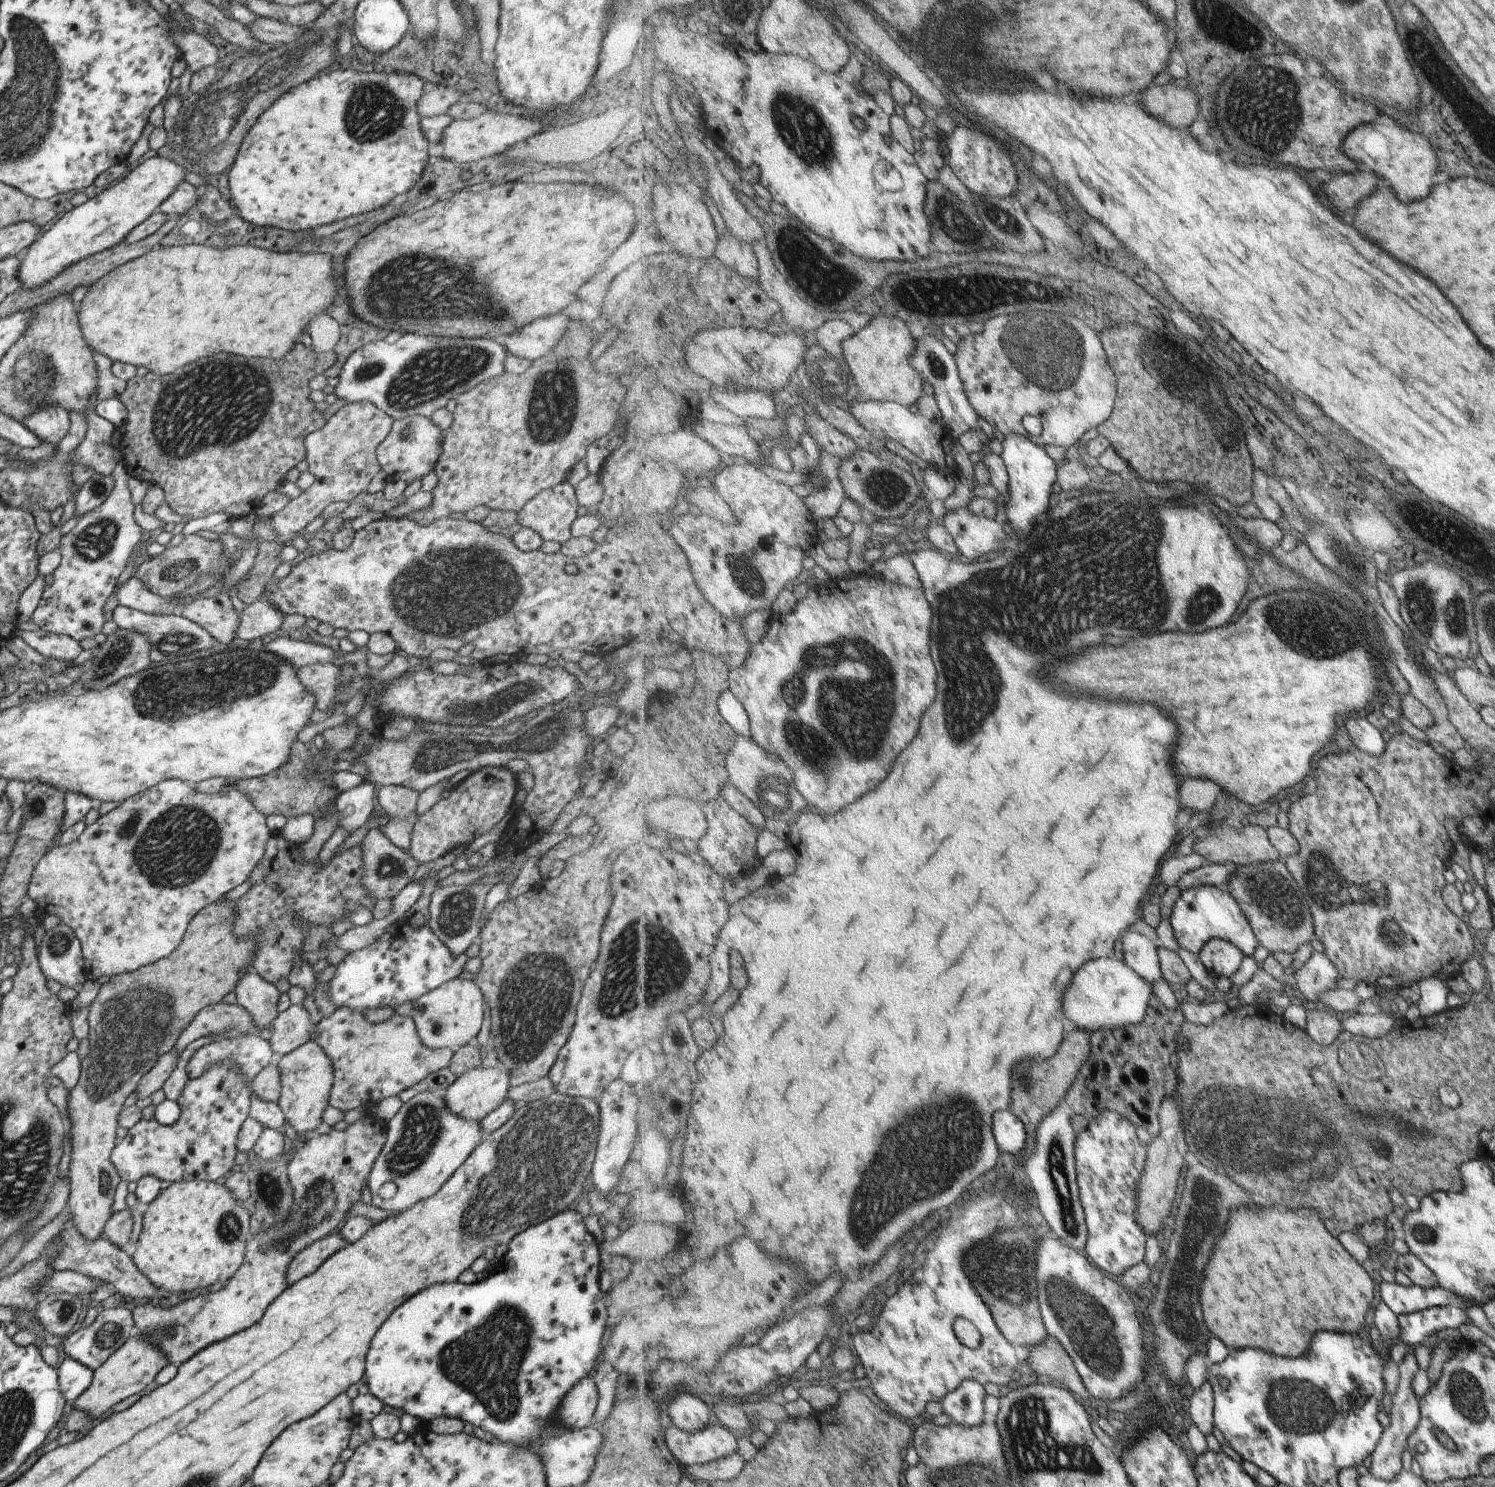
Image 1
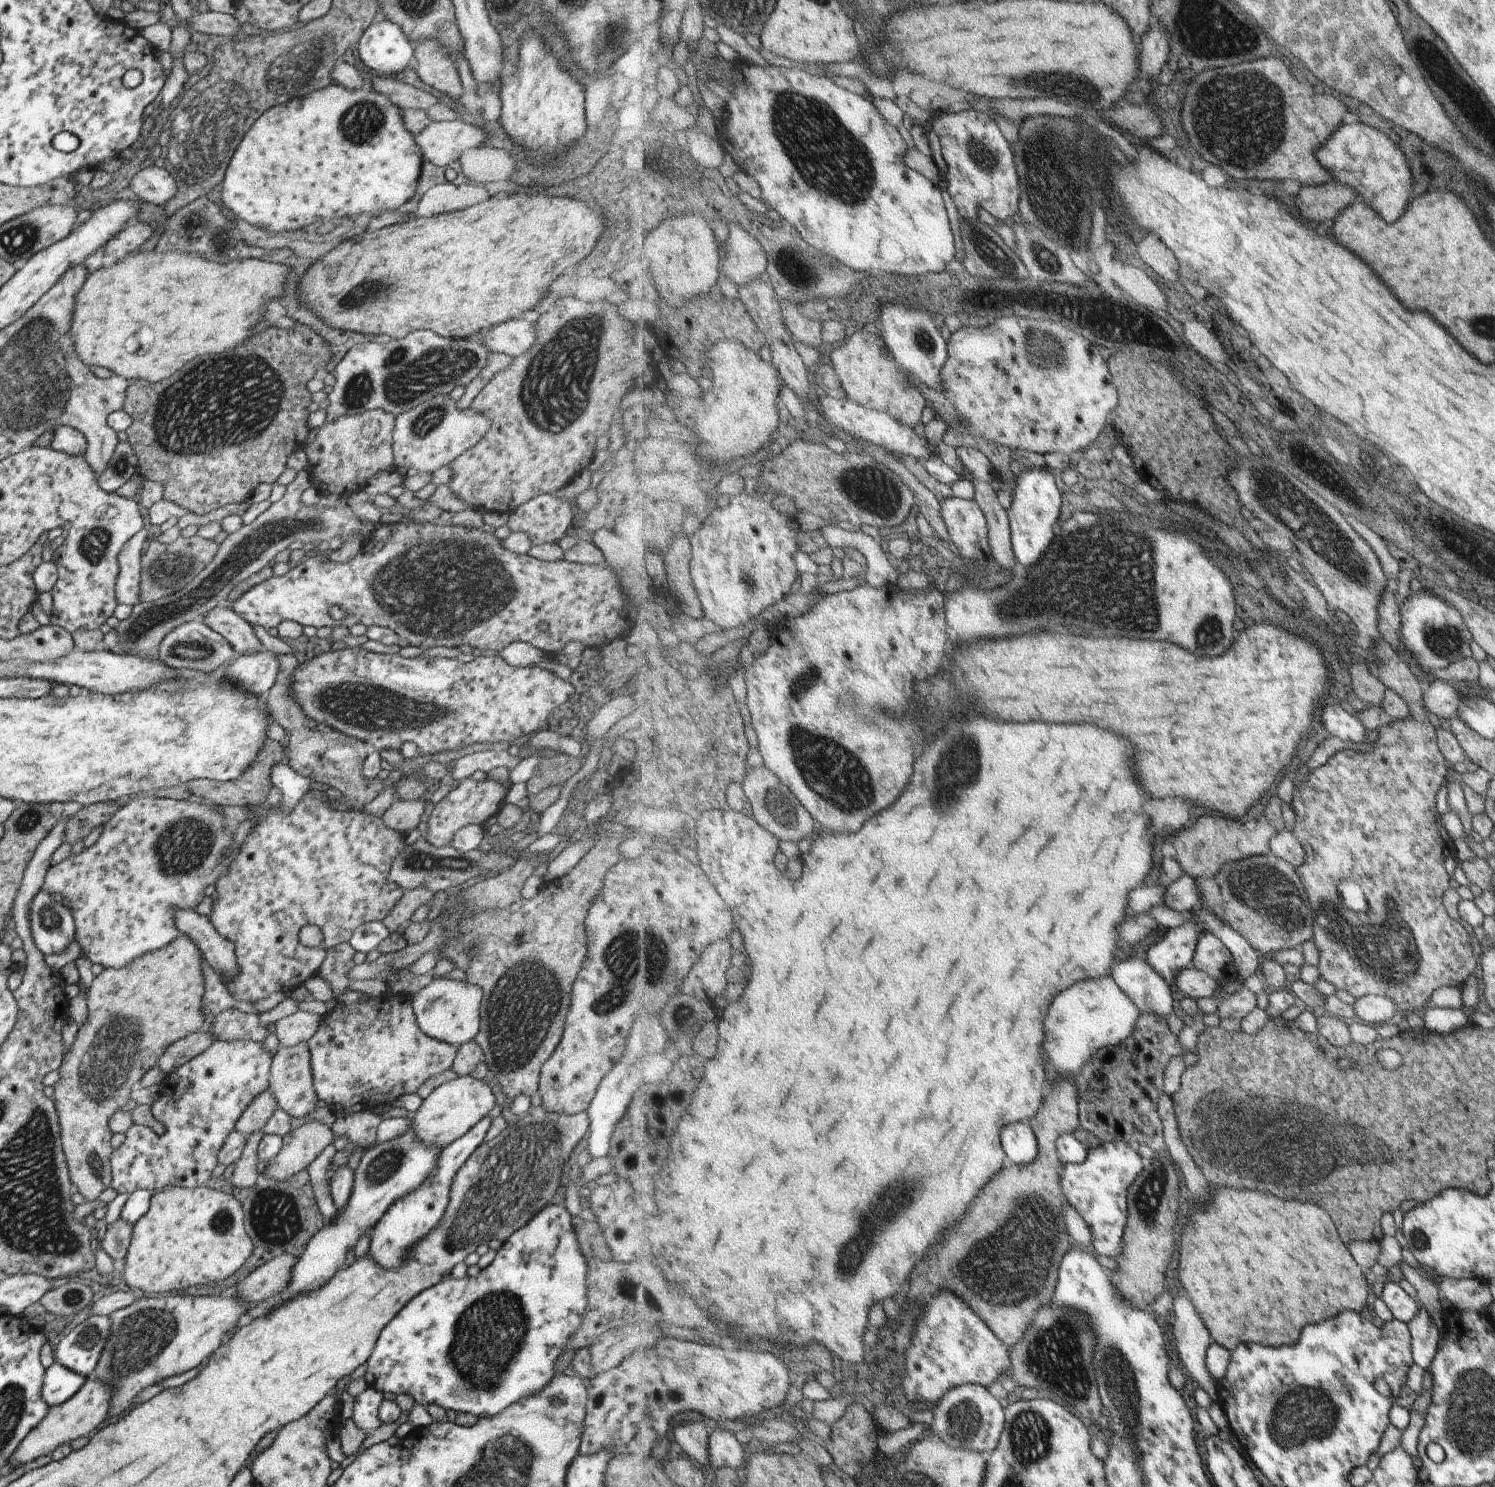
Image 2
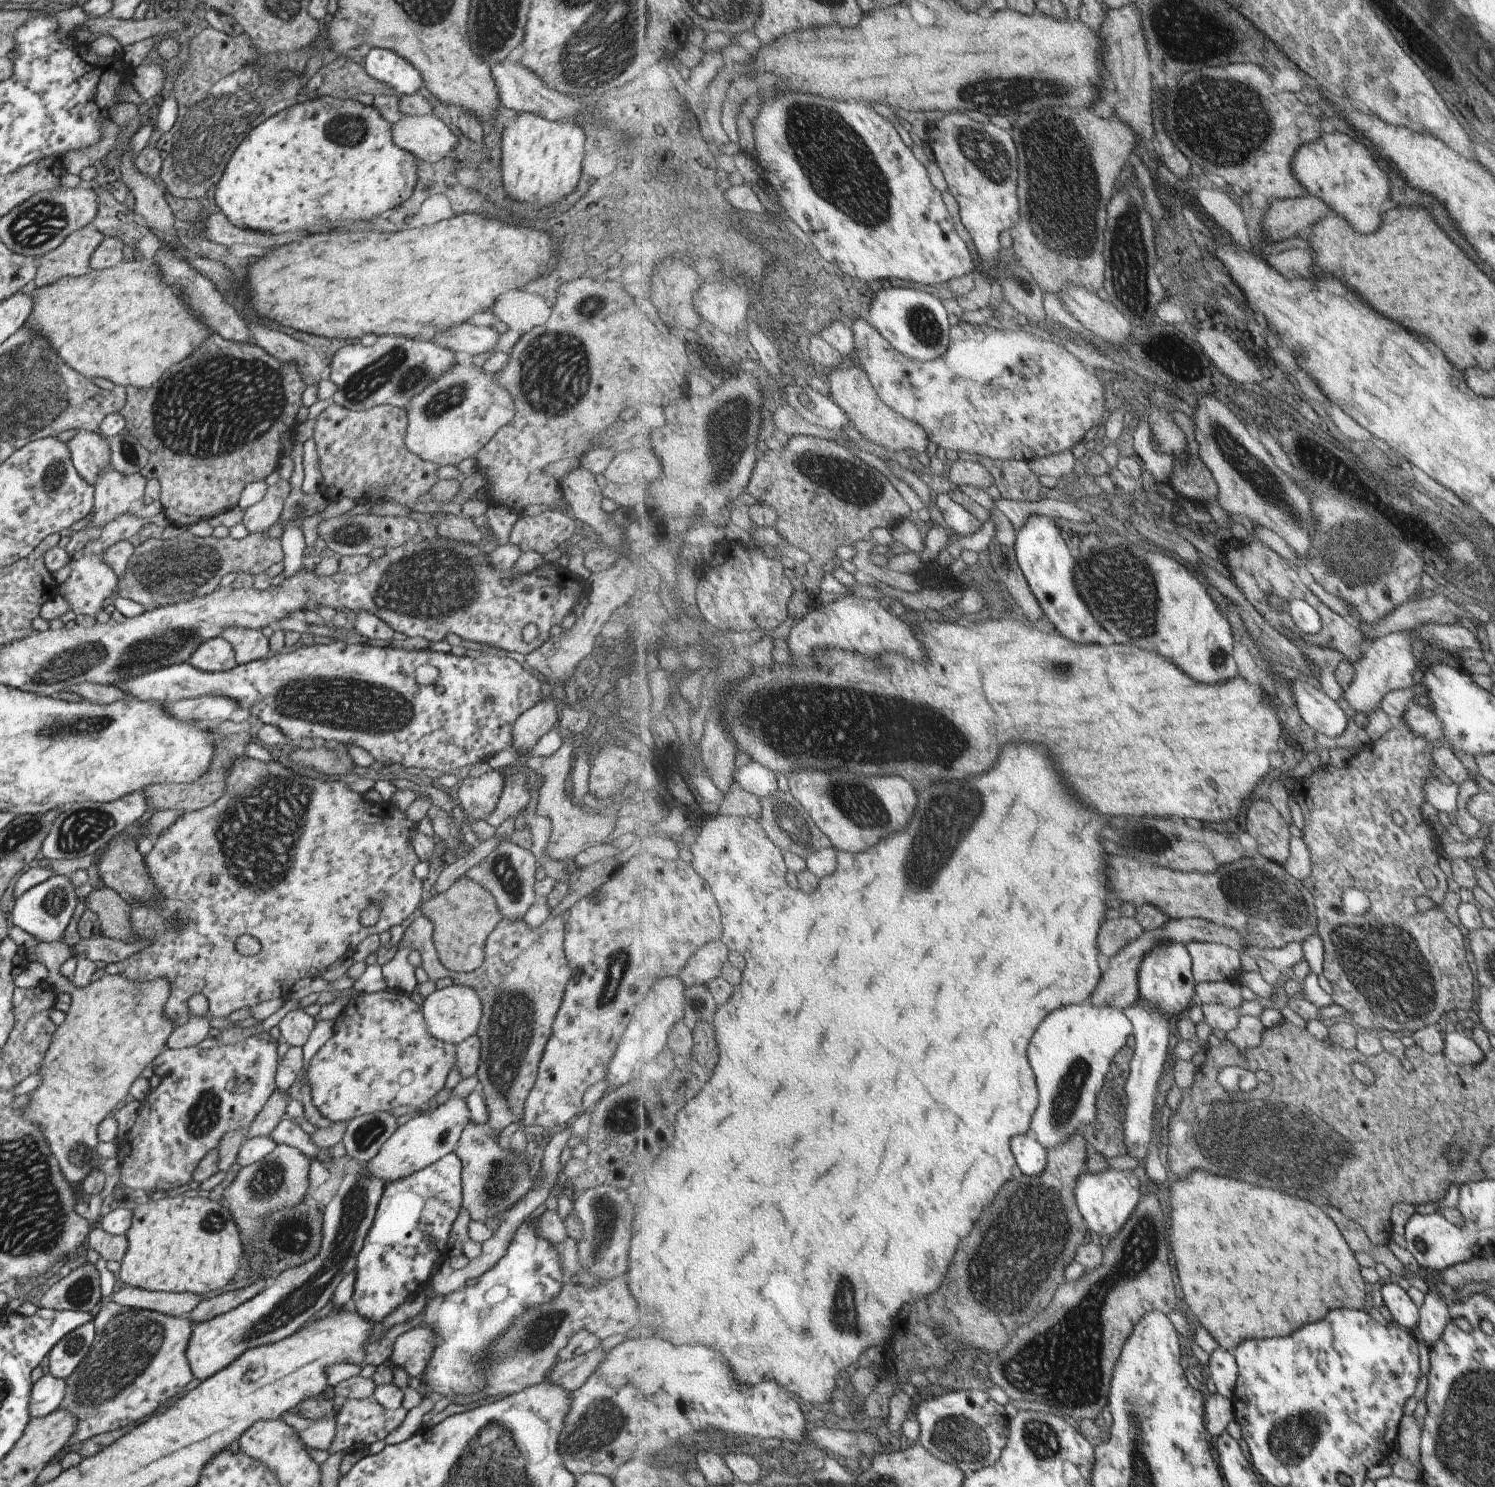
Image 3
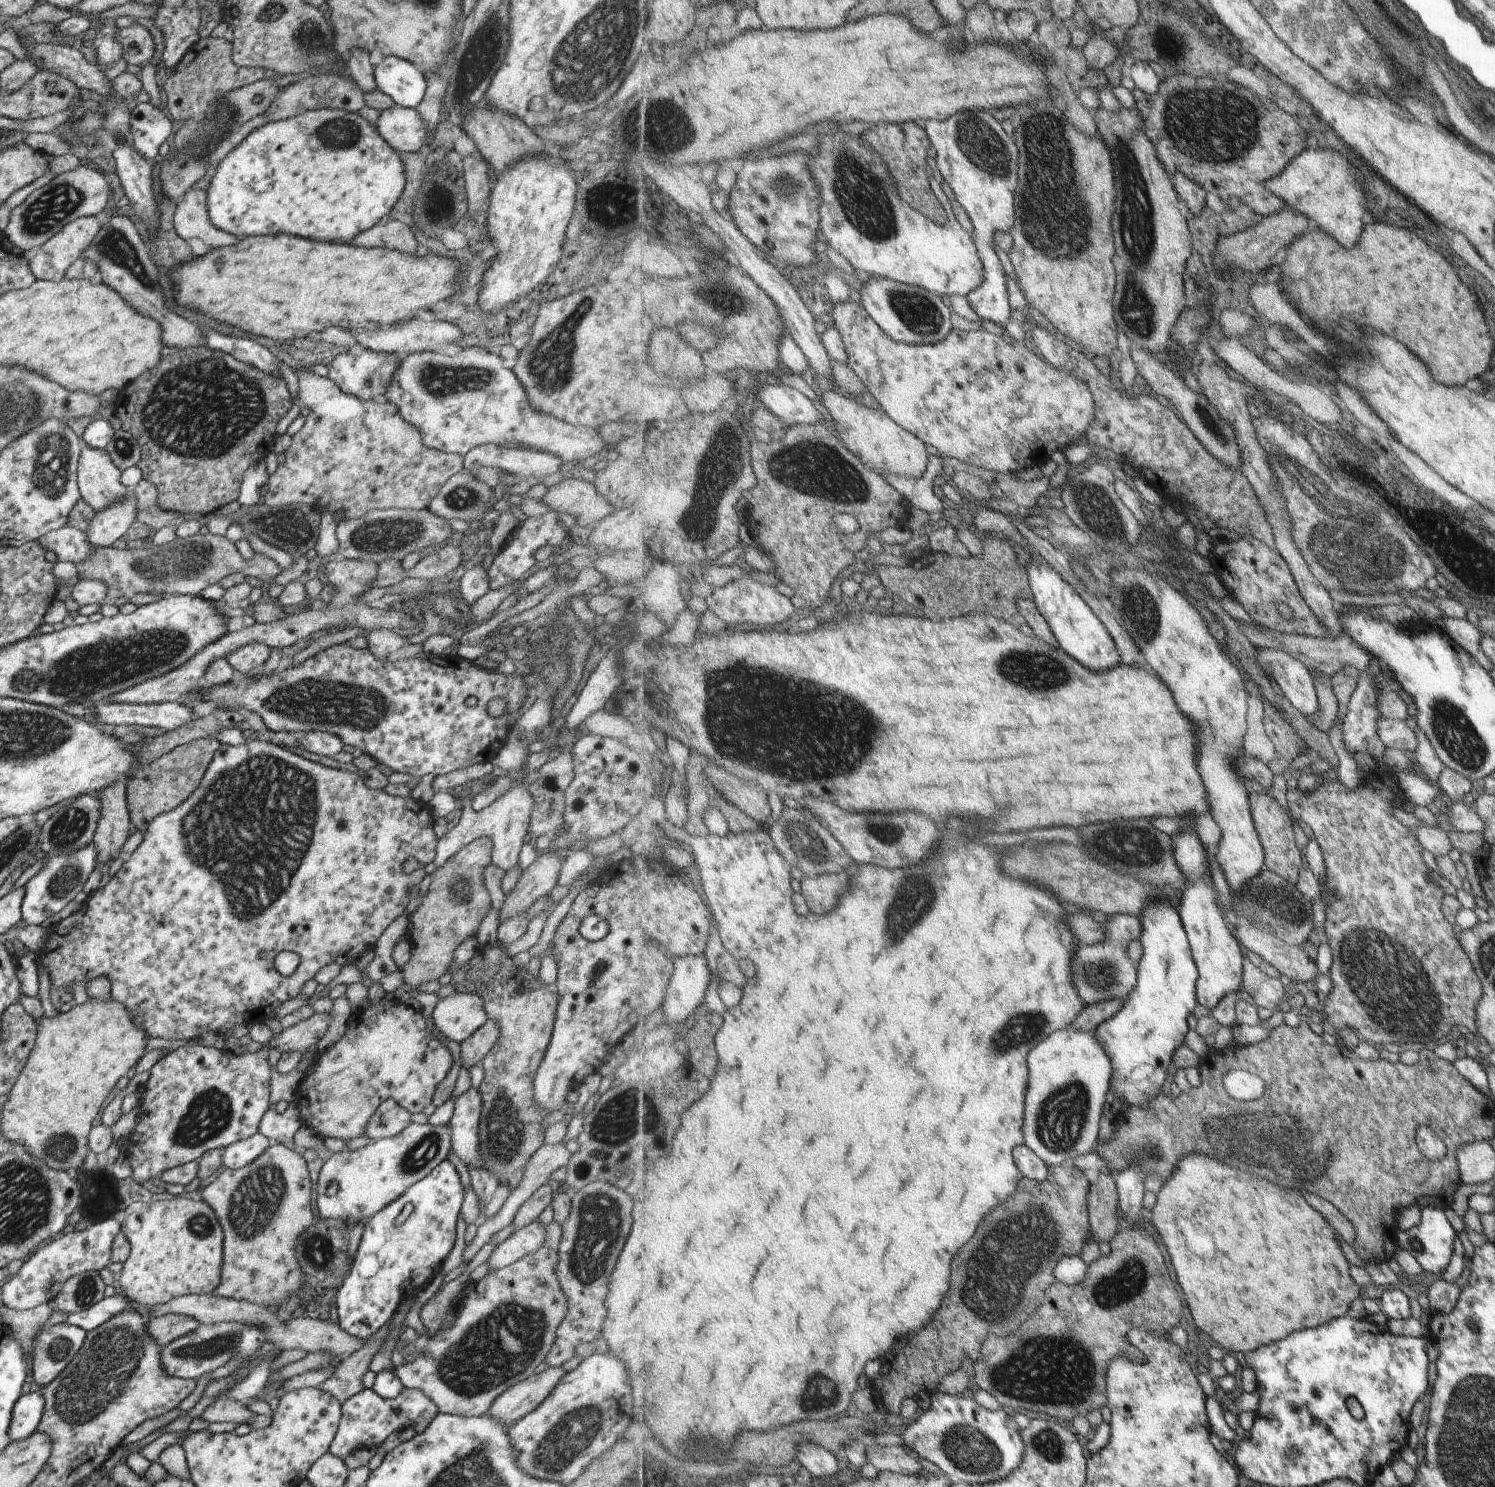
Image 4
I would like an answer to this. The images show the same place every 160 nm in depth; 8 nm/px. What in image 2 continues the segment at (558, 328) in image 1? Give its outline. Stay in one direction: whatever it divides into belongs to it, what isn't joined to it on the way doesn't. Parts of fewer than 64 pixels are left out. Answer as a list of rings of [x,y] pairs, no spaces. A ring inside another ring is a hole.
[[[510,320],[482,332],[481,343],[490,353],[508,356],[524,354],[534,342],[534,324],[528,320]]]

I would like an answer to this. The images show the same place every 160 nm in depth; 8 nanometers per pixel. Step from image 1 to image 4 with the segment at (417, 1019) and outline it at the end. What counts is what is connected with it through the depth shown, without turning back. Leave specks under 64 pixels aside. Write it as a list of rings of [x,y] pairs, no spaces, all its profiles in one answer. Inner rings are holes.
[[[455,993],[437,1002],[433,1019],[444,1037],[461,1043],[489,1018],[478,993]]]

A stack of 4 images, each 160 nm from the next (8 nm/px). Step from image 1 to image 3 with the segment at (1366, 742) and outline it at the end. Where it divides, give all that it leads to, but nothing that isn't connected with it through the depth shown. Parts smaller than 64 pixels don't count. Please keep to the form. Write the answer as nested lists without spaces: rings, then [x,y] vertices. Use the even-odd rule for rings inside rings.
[[[1293,679],[1289,684],[1302,720],[1320,738],[1335,739],[1346,730],[1346,714],[1322,688],[1314,687],[1300,679]]]

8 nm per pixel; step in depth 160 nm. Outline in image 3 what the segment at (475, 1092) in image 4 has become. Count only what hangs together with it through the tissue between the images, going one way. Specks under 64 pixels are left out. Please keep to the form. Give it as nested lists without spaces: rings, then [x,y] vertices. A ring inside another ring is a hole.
[[[470,1120],[461,1132],[454,1152],[462,1163],[462,1206],[469,1211],[471,1220],[477,1220],[484,1224],[485,1220],[492,1216],[498,1216],[501,1221],[501,1214],[507,1208],[516,1205],[516,1201],[529,1192],[534,1180],[530,1177],[528,1166],[525,1164],[525,1155],[518,1156],[509,1148],[502,1150],[496,1141],[484,1124],[474,1123]]]

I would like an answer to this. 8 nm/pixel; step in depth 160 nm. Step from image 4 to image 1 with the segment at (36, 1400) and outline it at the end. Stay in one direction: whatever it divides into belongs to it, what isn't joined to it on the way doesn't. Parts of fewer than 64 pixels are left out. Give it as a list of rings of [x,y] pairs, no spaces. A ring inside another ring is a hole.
[[[70,1357],[62,1360],[56,1370],[62,1396],[68,1402],[78,1398],[91,1385],[94,1371]]]

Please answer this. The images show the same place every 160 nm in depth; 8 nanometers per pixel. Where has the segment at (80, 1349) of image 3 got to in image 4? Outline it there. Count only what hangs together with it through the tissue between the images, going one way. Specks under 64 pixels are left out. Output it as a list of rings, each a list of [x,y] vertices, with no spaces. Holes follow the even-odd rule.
[[[66,1323],[42,1328],[34,1336],[31,1353],[34,1382],[43,1388],[57,1378],[78,1354],[87,1333],[83,1328]]]

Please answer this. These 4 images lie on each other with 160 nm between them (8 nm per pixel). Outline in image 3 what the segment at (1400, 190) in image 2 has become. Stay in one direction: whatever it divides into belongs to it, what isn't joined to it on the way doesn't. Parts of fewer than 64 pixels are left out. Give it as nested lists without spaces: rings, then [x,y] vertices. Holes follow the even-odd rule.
[[[1339,132],[1323,134],[1318,142],[1306,145],[1297,154],[1293,169],[1307,194],[1325,202],[1336,216],[1345,219],[1358,234],[1368,234],[1378,228],[1380,206],[1388,196],[1390,184],[1384,170],[1362,142],[1356,142],[1354,138]]]

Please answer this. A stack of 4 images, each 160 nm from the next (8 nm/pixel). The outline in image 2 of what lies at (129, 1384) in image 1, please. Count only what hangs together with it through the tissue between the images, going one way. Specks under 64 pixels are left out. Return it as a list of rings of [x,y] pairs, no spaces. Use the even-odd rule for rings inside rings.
[[[86,1378],[84,1386],[72,1398],[49,1408],[46,1416],[22,1439],[7,1463],[13,1467],[20,1467],[34,1458],[49,1457],[61,1444],[70,1443],[80,1436],[88,1436],[107,1418],[112,1395],[113,1391],[110,1391],[107,1385],[96,1379]]]

